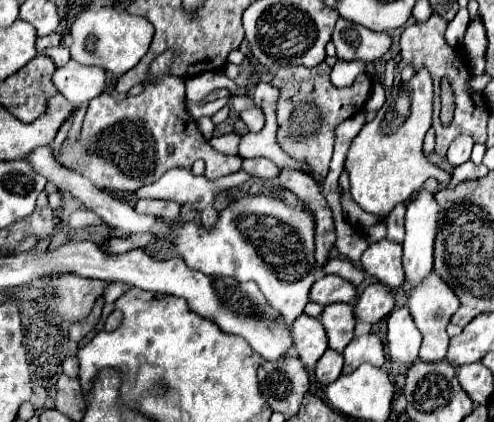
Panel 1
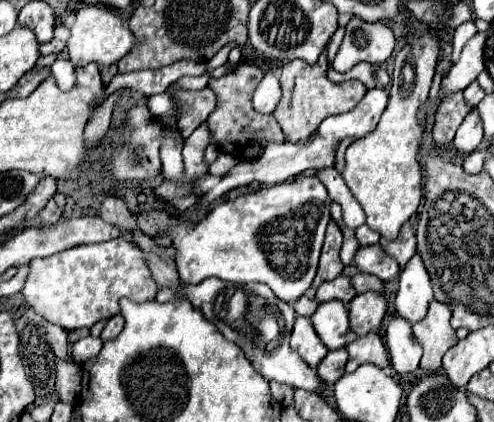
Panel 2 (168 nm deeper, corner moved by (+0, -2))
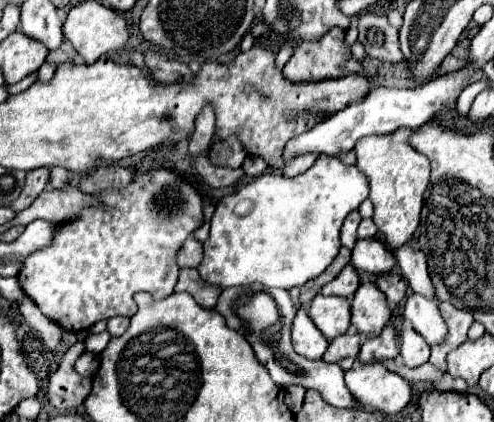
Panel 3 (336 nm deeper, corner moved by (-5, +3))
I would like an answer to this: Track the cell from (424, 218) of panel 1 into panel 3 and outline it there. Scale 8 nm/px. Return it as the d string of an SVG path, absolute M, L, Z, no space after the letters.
M411 294L403 312L405 320L419 332L427 344L441 344L447 336L447 324L439 314L437 302L429 302L429 298L421 298L419 294Z

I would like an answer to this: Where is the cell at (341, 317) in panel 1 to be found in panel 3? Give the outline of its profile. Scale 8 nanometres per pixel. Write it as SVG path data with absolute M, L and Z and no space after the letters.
M317 294L309 306L309 318L327 340L333 340L349 328L349 300Z

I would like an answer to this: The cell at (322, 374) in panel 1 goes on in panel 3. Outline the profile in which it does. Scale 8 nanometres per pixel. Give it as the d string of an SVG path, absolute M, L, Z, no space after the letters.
M341 334L335 340L329 342L327 352L323 354L325 362L335 362L339 364L343 370L349 370L353 366L353 362L357 360L359 354L359 346L361 346L361 336L359 334Z

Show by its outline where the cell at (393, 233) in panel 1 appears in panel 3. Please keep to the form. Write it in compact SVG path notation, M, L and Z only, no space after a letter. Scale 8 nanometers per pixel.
M409 244L401 246L401 250L393 250L399 266L401 266L401 272L403 272L403 278L407 280L409 288L415 292L415 294L421 294L429 300L435 300L435 286L429 278L429 272L427 272L427 260L425 260L425 254L419 250L419 252L413 252L409 248Z

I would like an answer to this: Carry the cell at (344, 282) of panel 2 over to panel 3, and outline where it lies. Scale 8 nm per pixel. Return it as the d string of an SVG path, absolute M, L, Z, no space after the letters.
M347 264L333 282L329 282L329 284L323 286L321 294L325 294L325 296L343 296L343 298L351 300L357 288L359 288L357 270L351 264Z

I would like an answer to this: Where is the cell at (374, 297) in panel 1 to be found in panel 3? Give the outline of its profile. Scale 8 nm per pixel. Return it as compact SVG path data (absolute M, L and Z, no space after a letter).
M373 282L361 284L351 302L351 324L365 338L375 338L381 334L389 318L391 310L385 294Z

